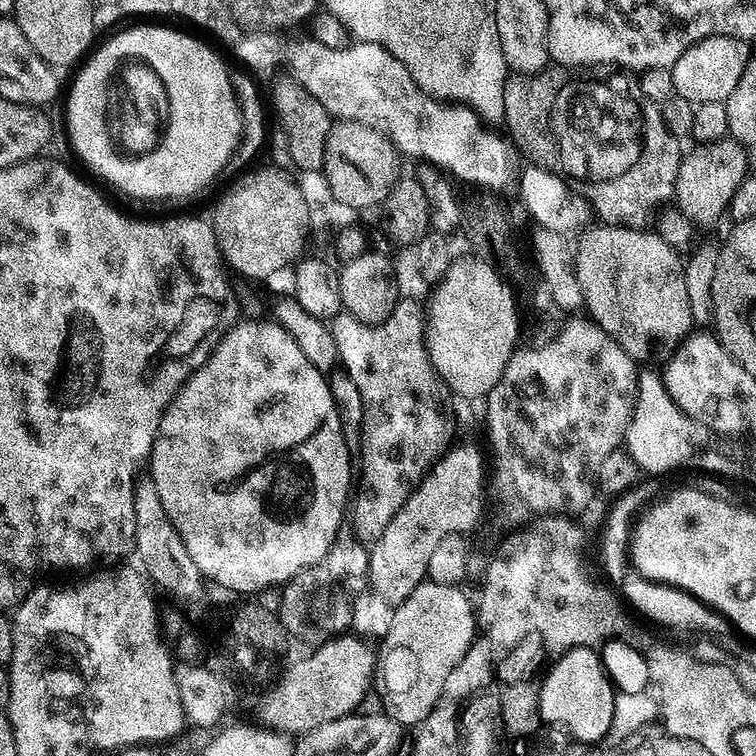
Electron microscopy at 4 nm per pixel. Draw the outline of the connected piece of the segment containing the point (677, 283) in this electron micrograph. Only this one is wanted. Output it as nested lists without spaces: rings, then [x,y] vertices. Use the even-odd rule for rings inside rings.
[[[615,224],[596,227],[583,229],[578,236],[580,241],[574,244],[576,277],[584,299],[583,307],[588,308],[587,315],[634,361],[643,362],[659,352],[671,353],[694,328],[694,309],[684,277],[686,268],[681,261],[680,264],[676,261],[677,249],[664,242],[655,230],[621,228]]]

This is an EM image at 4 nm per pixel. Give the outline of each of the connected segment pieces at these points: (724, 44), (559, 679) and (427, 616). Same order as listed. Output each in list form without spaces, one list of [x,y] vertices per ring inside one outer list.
[[[708,36],[690,46],[671,66],[674,78],[674,93],[686,98],[692,105],[718,102],[723,104],[734,92],[742,70],[746,70],[750,59],[749,45],[733,36]]]
[[[592,647],[571,648],[565,654],[559,655],[552,666],[555,671],[552,676],[549,676],[545,688],[536,696],[543,708],[543,717],[552,720],[552,723],[561,723],[562,726],[567,726],[572,733],[575,733],[575,736],[583,737],[591,744],[599,743],[604,739],[606,730],[610,728],[614,705],[607,679],[603,675],[603,670],[599,667],[598,657],[595,657],[592,653]]]
[[[419,584],[401,604],[395,605],[390,630],[379,641],[380,652],[375,653],[374,691],[381,696],[384,714],[403,726],[425,723],[434,710],[446,685],[446,678],[454,670],[478,636],[477,613],[468,601],[463,587],[455,584]]]

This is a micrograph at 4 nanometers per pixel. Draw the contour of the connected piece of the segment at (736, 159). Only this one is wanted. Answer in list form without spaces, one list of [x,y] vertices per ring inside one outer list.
[[[731,138],[696,144],[693,149],[683,153],[678,166],[674,204],[689,224],[700,229],[729,211],[734,190],[749,175],[748,154],[745,145]]]

